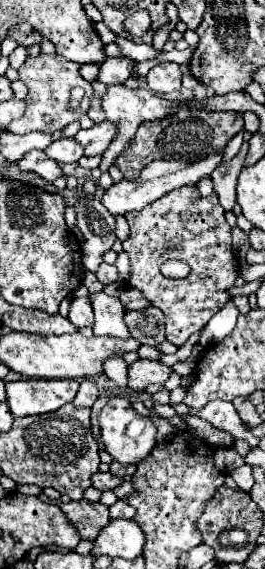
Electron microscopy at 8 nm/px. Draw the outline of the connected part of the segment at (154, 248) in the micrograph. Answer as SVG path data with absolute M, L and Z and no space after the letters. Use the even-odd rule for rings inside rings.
M183 186L161 196L141 212L129 212L125 218L131 226L131 236L123 242L131 260L129 286L141 290L165 314L167 340L183 346L191 334L203 330L211 316L231 300L227 290L235 284L239 272L239 260L231 244L231 226L225 220L217 194L201 196L197 186ZM171 258L191 266L189 278L171 280L161 274L161 264Z

